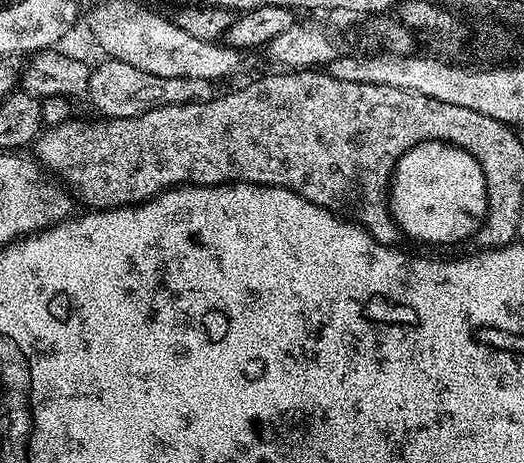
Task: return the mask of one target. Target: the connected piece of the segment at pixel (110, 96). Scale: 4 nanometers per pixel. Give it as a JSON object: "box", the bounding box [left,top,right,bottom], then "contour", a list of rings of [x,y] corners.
{"box":[88,59,216,118],"contour":[[[102,59],[90,70],[90,87],[88,98],[99,109],[103,118],[135,117],[157,105],[179,105],[189,101],[208,101],[215,96],[216,89],[211,82],[196,78],[158,78],[142,71],[140,67],[132,67],[129,63]]]}

